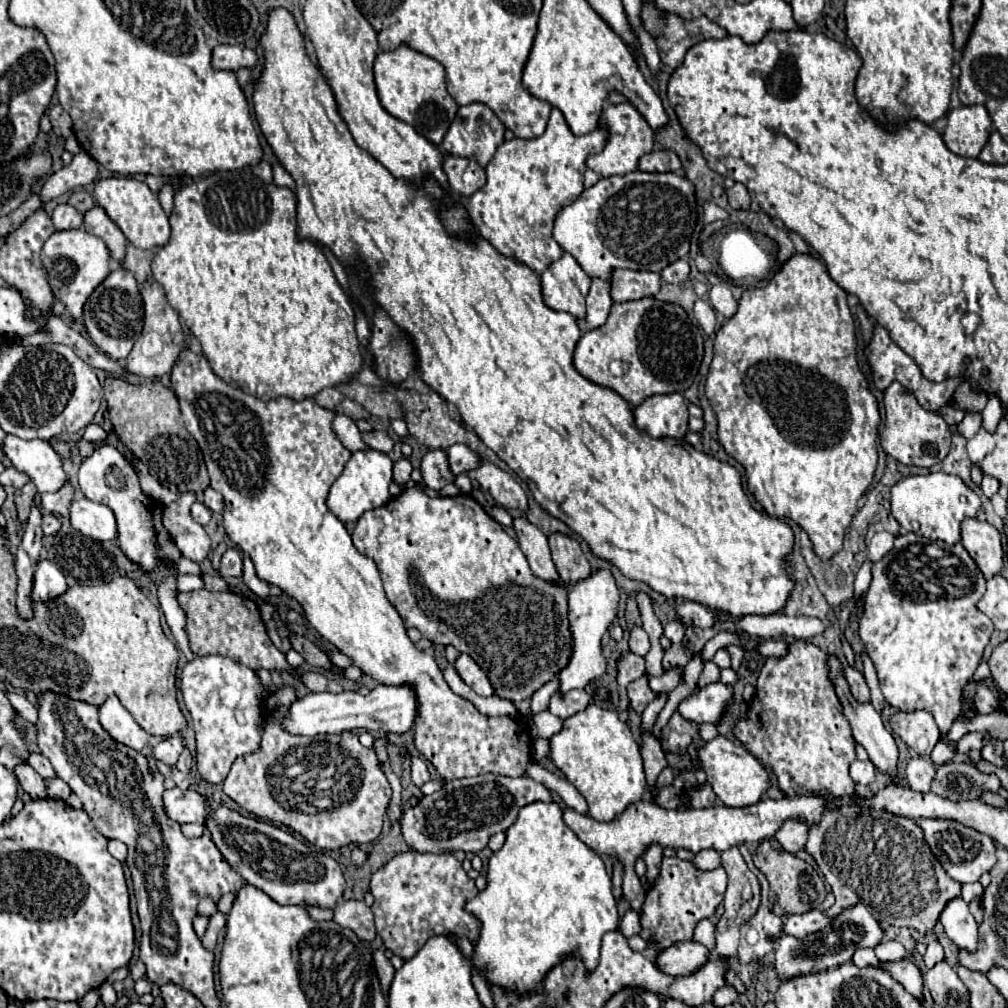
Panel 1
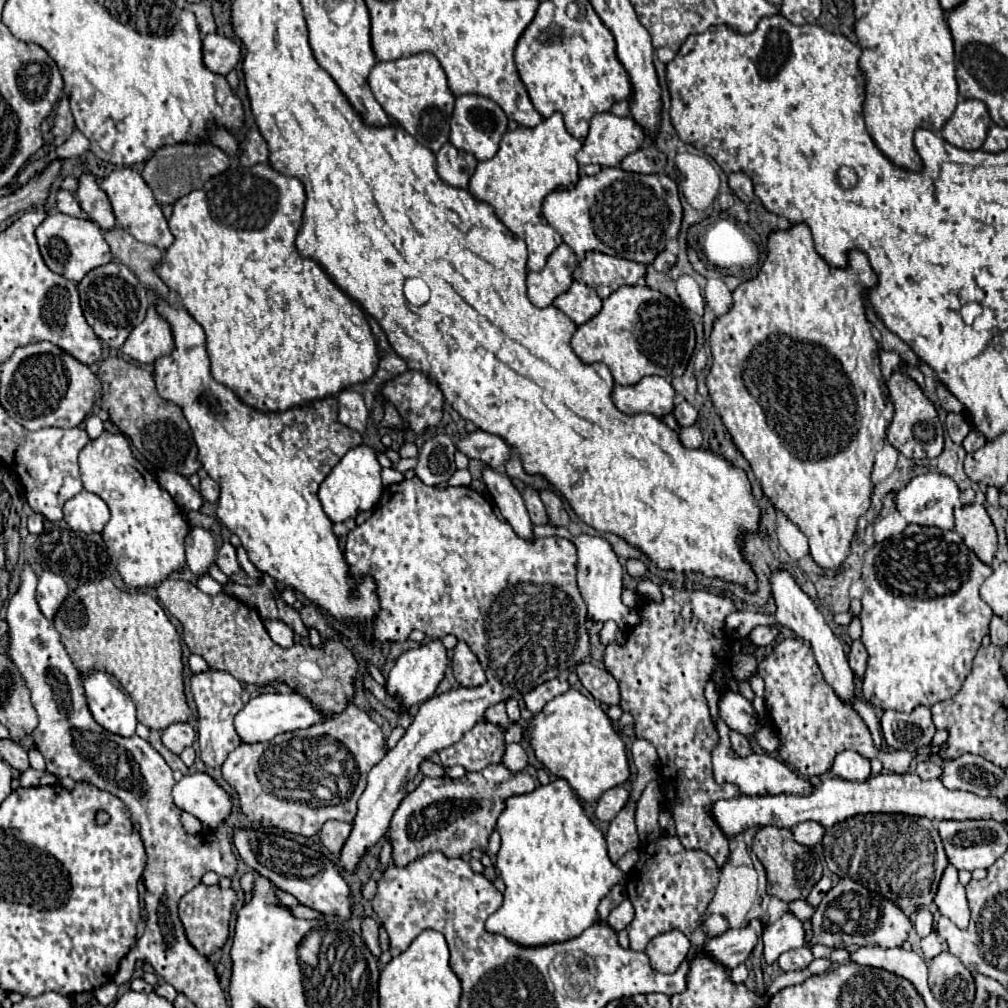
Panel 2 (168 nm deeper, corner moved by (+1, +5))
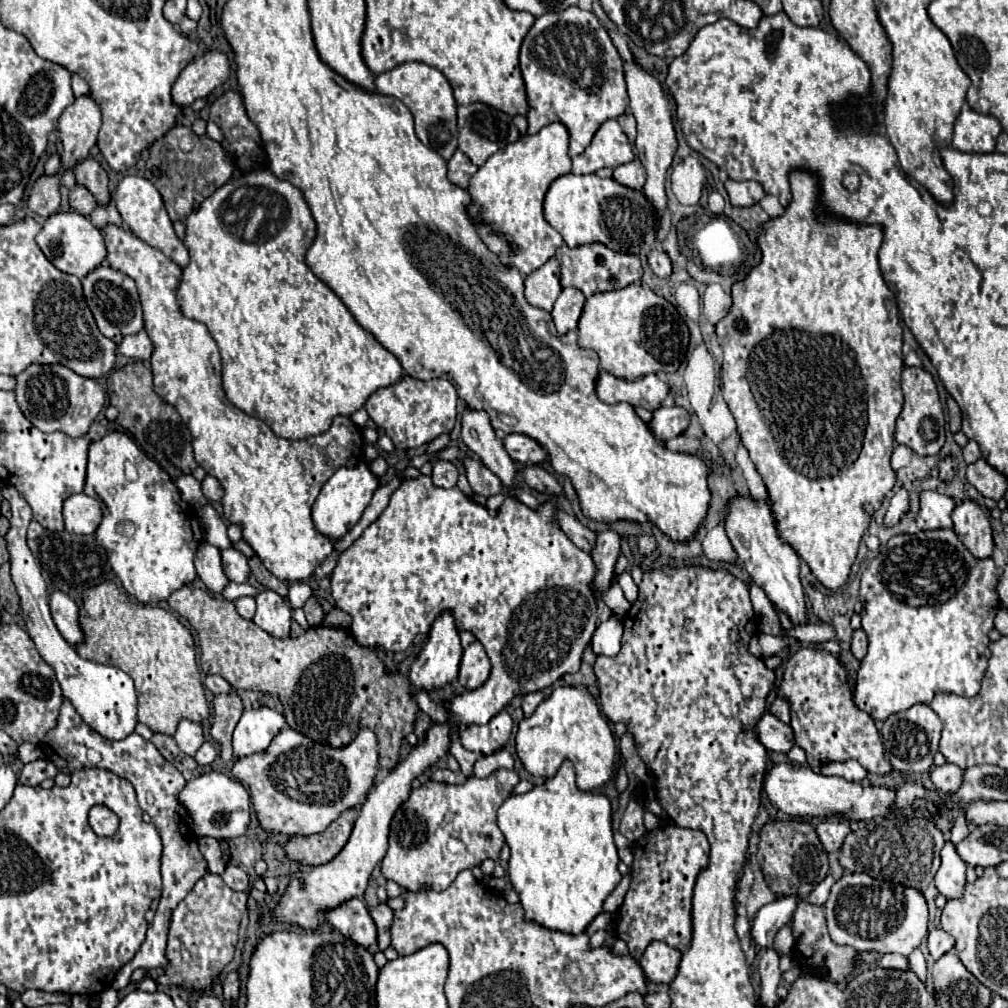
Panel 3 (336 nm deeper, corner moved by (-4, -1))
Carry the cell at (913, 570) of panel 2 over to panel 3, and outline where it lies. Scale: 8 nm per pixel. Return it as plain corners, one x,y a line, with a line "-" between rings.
927,530
927,532
917,532
917,534
893,536
887,542
887,546
873,558
873,562
869,564
869,568
861,576
859,600
863,602
863,608
865,608
863,614
861,614
861,620
863,620
863,630
869,638
869,650
867,650
867,656
863,658
861,668
857,672
853,702
861,710
865,710
871,718
885,720
891,714
897,714
897,712
903,712
903,710
911,708
913,704
931,704
931,700
939,692
951,692
955,696
975,696
981,688
981,680
983,680
985,670
987,670
987,660
989,660
989,648
987,648
989,638
987,638
987,634
993,630
993,618
995,618
995,612
999,608
999,598
997,598
997,590
995,590
999,576
1001,576
1001,572
995,566
995,562
991,558
985,558
985,560
975,558
963,546
963,542
957,538
957,534
953,530

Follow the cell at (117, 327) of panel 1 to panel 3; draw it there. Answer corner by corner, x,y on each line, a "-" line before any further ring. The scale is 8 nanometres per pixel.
99,266
97,270
89,272
83,278
83,292
85,292
87,304
93,312
93,318
97,322
101,334
115,340
115,344
119,344
123,340
123,336
137,334
143,330
145,324
143,324
143,310
141,310
137,286
135,286
135,280
129,278
127,274
123,274
111,266

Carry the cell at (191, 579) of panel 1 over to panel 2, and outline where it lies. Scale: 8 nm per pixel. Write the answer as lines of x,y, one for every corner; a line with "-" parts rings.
202,576
198,578
198,588
206,594
220,594
222,592
222,584
218,584
212,576

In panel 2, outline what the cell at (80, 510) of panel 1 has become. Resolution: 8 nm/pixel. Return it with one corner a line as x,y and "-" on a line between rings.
78,492
64,504
64,520
76,532
100,532
110,518
106,502
92,492

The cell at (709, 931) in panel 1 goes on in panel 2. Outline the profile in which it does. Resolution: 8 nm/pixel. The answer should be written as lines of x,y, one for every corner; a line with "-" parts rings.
718,914
708,916
708,918
704,920
704,924
702,924
702,932
706,932
706,936
718,936
718,934
724,934
728,928
730,928
728,920
722,918
722,916
718,916

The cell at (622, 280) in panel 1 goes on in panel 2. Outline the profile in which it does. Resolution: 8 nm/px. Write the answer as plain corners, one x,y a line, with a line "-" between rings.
586,252
586,256
578,260
576,268
572,270
572,278
590,288
594,286
600,298
608,298
610,292
618,290
620,286
642,284
644,274
644,264
608,256
602,252

